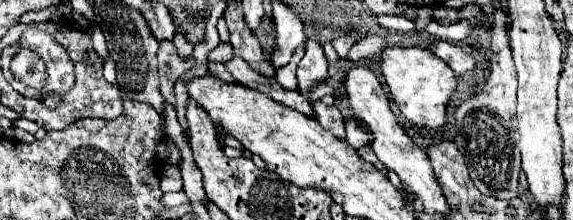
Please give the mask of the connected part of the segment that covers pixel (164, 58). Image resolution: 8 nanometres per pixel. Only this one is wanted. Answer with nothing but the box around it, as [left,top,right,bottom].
[158,41,196,103]

